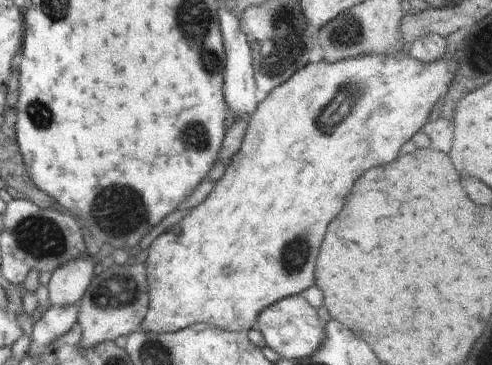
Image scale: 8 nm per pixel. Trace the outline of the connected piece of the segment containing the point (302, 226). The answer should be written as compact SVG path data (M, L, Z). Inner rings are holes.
M453 49L449 54L439 60L433 60L429 64L421 64L415 58L403 53L397 56L387 54L369 54L359 58L347 58L345 60L327 63L321 61L317 64L308 63L304 68L297 70L289 80L273 88L269 94L262 97L257 110L249 118L247 131L245 132L241 148L237 154L229 160L226 165L225 174L215 182L213 191L201 204L197 204L193 210L187 211L183 220L157 236L150 244L147 254L149 258L145 261L145 280L149 284L149 310L143 318L141 328L147 332L167 333L181 330L185 326L205 325L211 328L227 330L231 332L247 332L255 325L257 316L267 308L288 298L289 296L302 294L305 290L316 284L315 262L319 255L321 240L327 230L327 224L341 212L345 204L345 196L353 188L355 180L369 168L377 168L383 164L393 162L400 156L403 144L409 141L421 128L430 120L436 112L439 98L447 92L447 89L454 87L454 75L457 70L457 59ZM337 116L347 116L345 120L337 122ZM335 124L331 132L323 132L321 128L327 128Z

